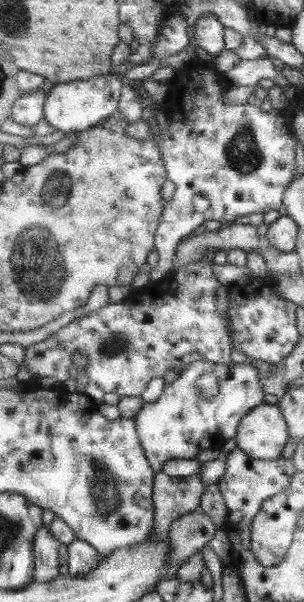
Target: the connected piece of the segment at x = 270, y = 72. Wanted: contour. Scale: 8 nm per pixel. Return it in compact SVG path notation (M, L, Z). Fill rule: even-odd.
M270 56L254 60L240 59L233 69L224 73L228 75L228 80L233 87L256 87L258 82L264 80L264 78L278 80L278 76L280 76L280 71L276 68Z

